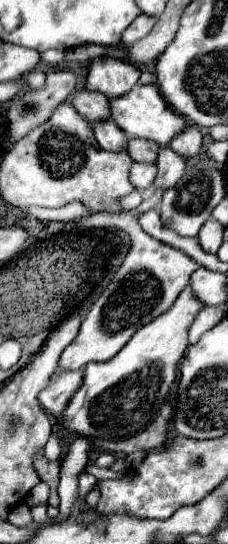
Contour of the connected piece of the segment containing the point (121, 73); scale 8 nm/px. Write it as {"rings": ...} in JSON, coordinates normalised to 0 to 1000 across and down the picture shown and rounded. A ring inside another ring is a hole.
{"rings":[[[452,105],[417,108],[390,123],[382,167],[434,167],[461,178],[531,178],[583,164],[583,156],[610,149],[618,131],[531,108],[496,105]]]}

